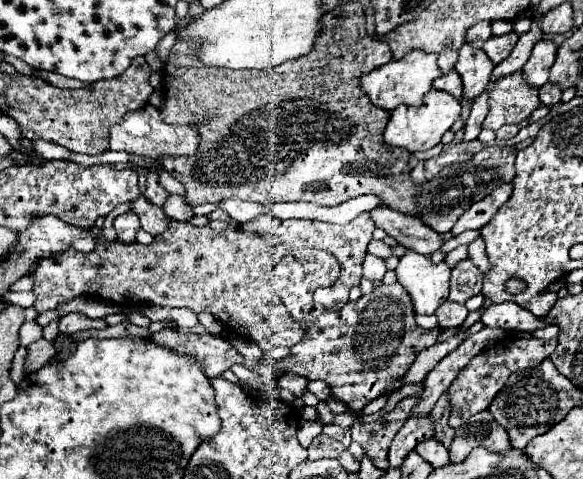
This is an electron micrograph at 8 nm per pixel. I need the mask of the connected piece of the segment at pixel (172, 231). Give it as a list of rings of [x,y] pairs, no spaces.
[[[368,212],[346,226],[318,220],[284,220],[274,234],[252,234],[240,228],[216,232],[210,226],[196,228],[188,222],[170,220],[170,228],[162,236],[156,236],[150,246],[114,242],[106,248],[102,230],[94,228],[98,246],[90,254],[66,250],[66,254],[38,262],[36,270],[30,274],[36,294],[34,308],[38,312],[54,310],[60,302],[78,296],[98,296],[120,306],[186,306],[196,314],[202,310],[214,314],[226,328],[258,344],[266,354],[274,346],[294,346],[302,340],[302,324],[296,324],[282,300],[272,292],[275,290],[272,272],[280,258],[303,247],[326,250],[336,256],[342,268],[338,284],[318,288],[312,298],[320,298],[328,310],[342,310],[348,302],[350,288],[362,278],[362,262],[372,232],[374,224]]]

